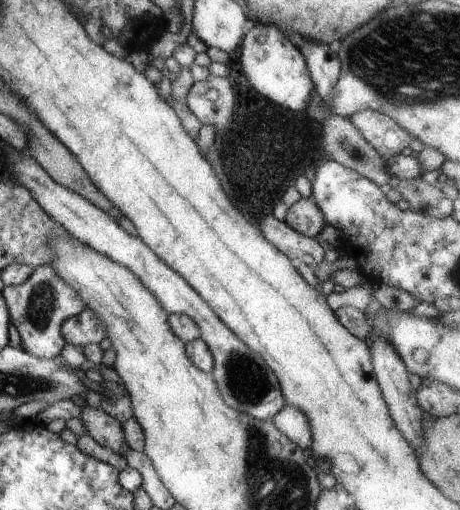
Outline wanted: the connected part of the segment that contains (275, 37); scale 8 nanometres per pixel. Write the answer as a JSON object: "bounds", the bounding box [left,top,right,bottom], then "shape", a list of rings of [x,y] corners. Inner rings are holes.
{"bounds":[240,22,315,111],"shape":[[[251,22],[243,37],[242,55],[240,61],[242,71],[246,75],[250,85],[264,97],[272,99],[274,103],[292,109],[292,111],[307,111],[310,107],[310,95],[315,85],[310,77],[306,58],[294,45],[286,34],[283,34],[274,26],[267,26],[265,23]]]}

